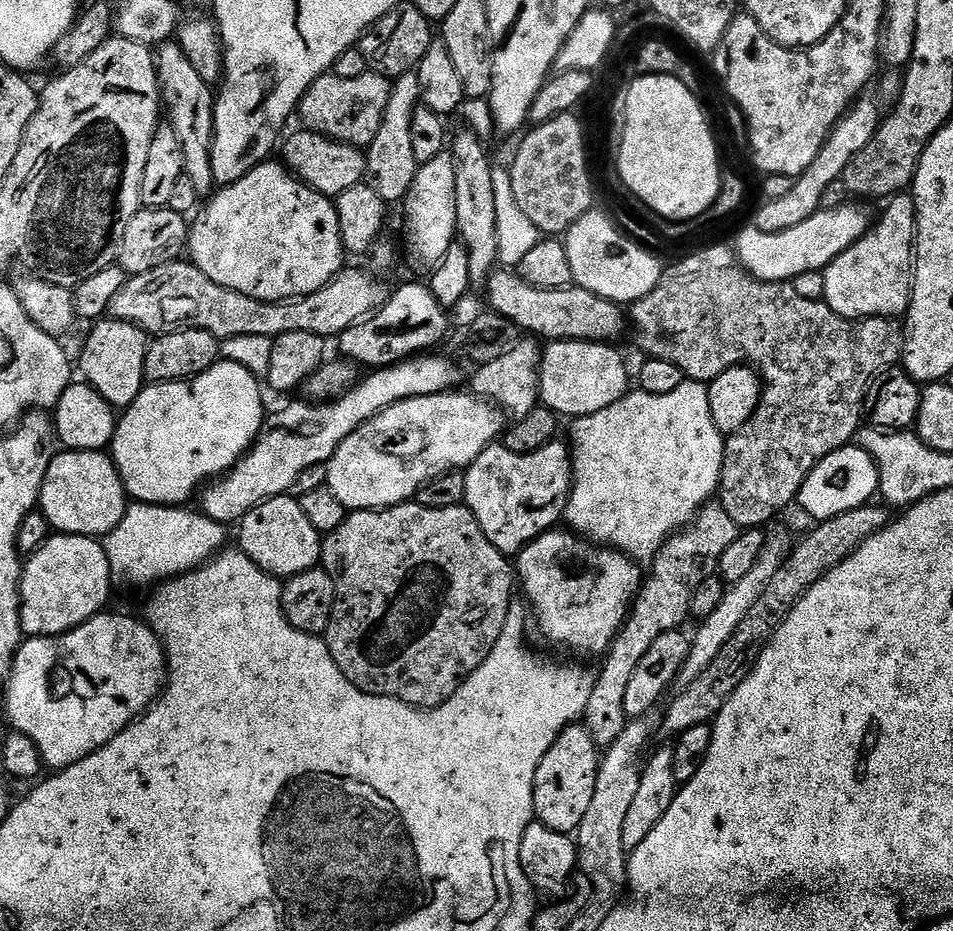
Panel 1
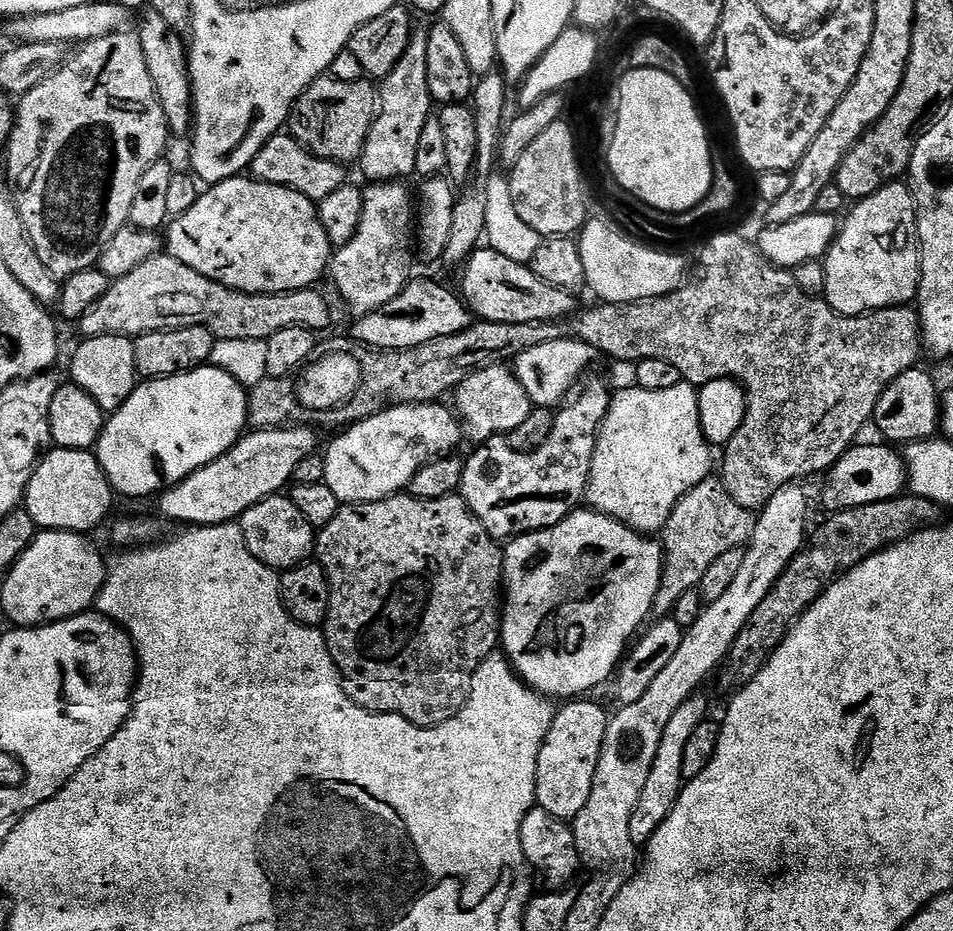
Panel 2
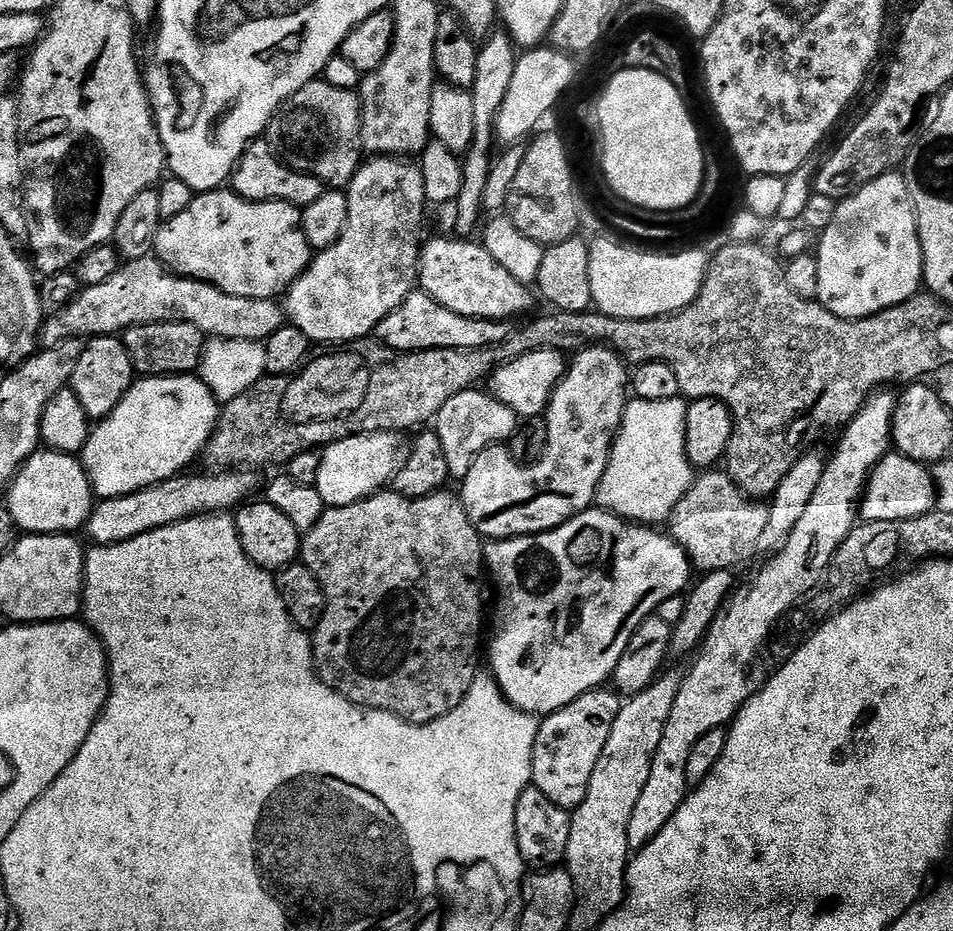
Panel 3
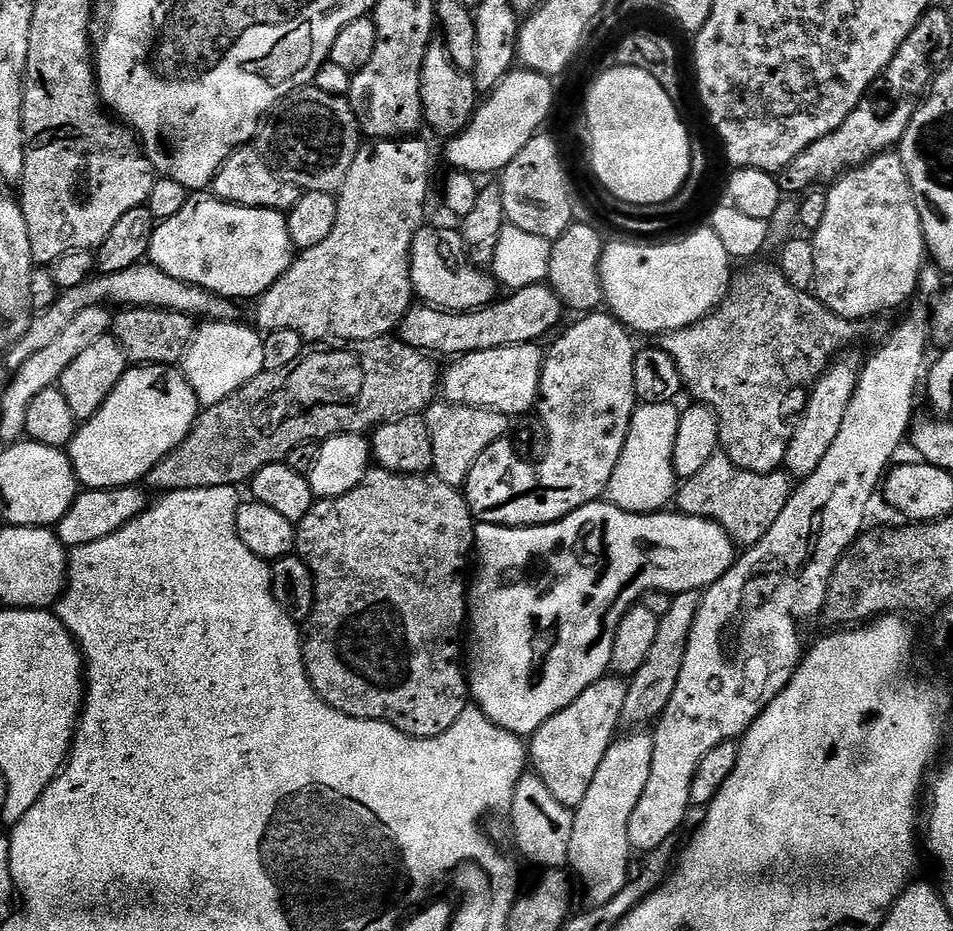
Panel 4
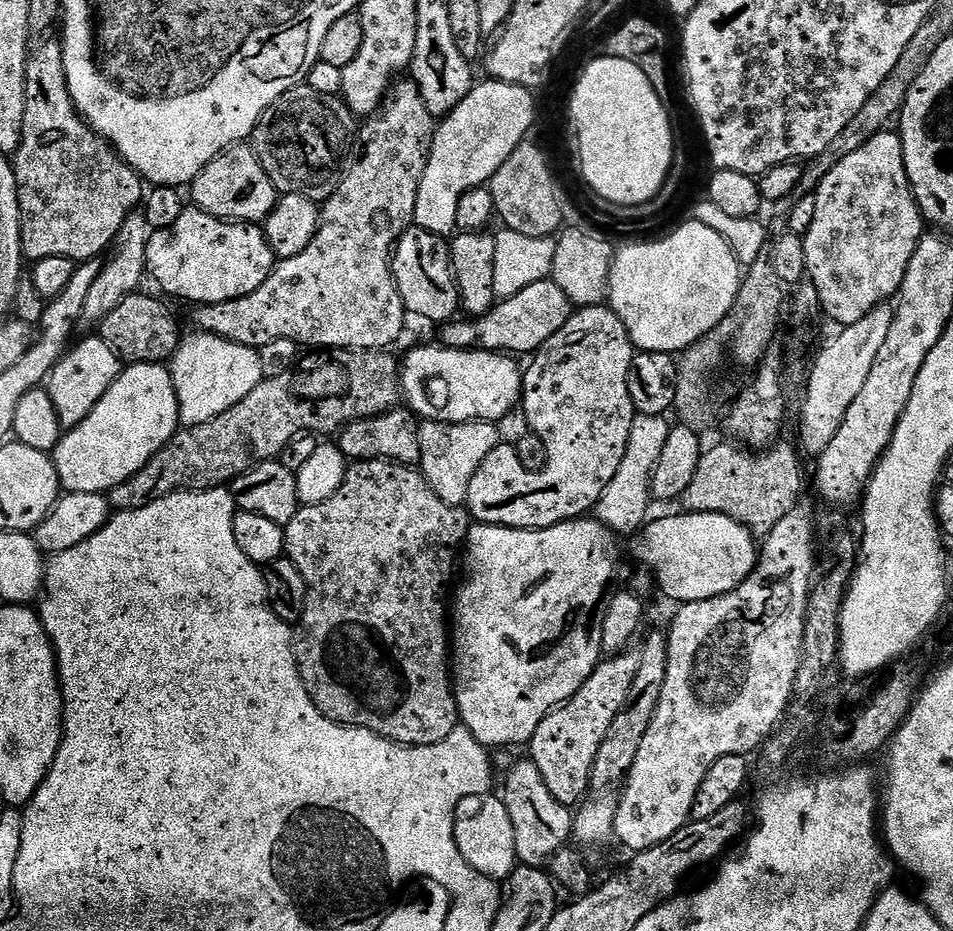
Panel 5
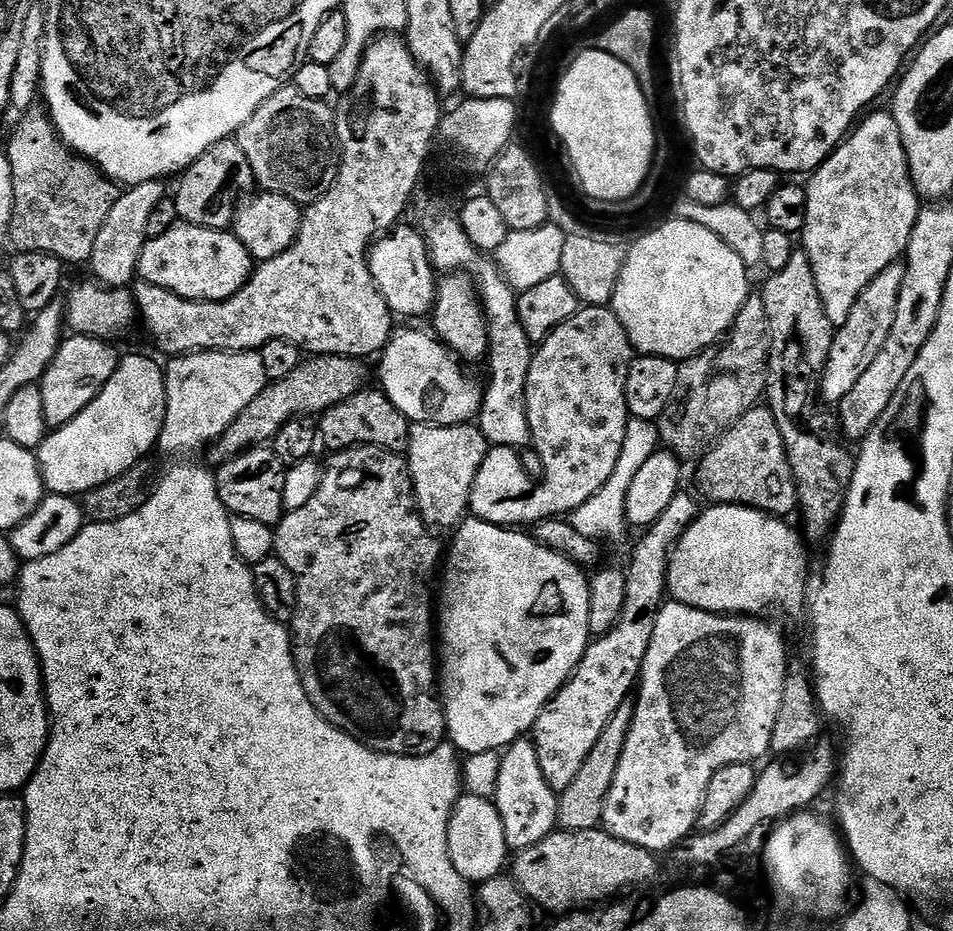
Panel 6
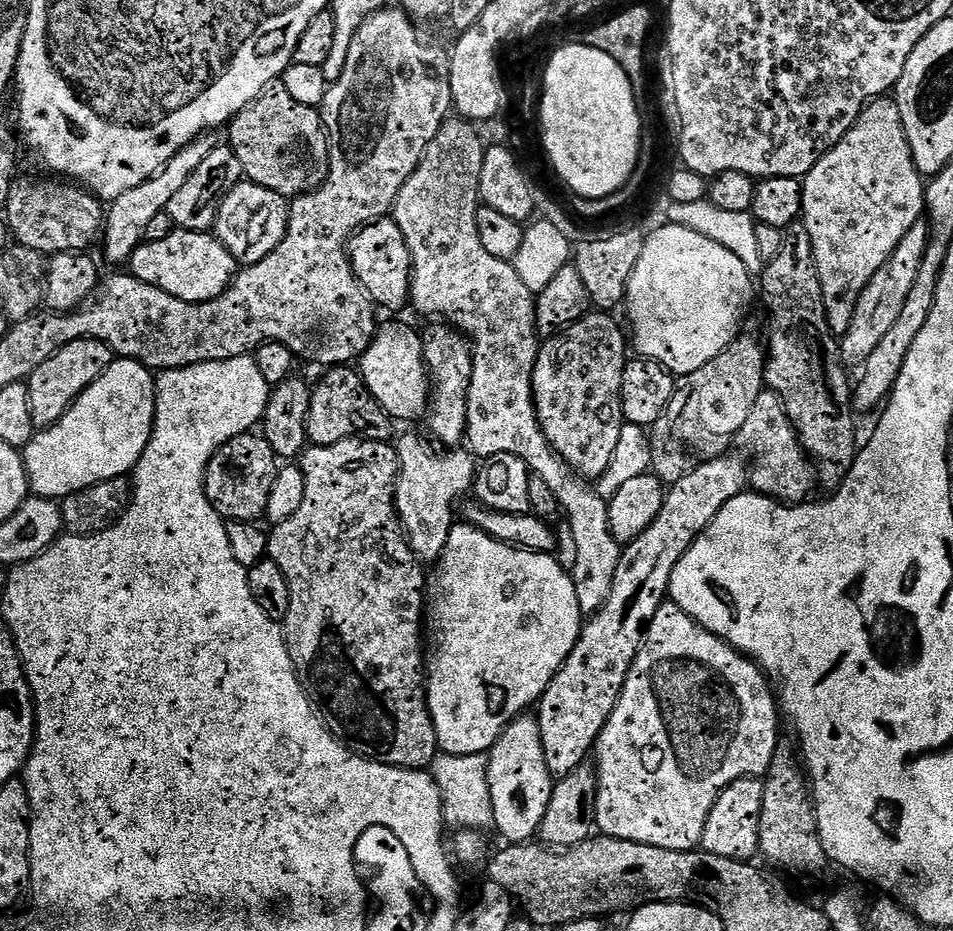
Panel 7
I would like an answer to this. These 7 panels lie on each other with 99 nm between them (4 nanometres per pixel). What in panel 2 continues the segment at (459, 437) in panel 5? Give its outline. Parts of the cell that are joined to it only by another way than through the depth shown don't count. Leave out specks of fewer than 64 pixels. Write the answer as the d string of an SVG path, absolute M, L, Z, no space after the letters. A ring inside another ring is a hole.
M504 364L474 372L457 386L453 398L463 433L467 439L476 441L476 444L494 436L508 435L518 428L534 409L516 375Z

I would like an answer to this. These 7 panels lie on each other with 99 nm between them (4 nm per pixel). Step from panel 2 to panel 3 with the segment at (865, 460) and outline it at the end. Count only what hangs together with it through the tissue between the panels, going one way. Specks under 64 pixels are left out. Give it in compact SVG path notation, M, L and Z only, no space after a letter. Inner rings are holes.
M889 454L883 456L868 473L858 512L864 520L905 520L933 511L937 504L933 473L917 460L899 454Z

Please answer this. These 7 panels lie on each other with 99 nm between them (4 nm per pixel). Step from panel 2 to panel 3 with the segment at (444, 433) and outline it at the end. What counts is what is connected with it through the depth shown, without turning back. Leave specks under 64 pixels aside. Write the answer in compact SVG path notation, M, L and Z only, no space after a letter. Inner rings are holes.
M393 431L370 432L342 438L323 449L314 487L327 507L352 505L378 491L392 479L398 468L395 461L398 442Z

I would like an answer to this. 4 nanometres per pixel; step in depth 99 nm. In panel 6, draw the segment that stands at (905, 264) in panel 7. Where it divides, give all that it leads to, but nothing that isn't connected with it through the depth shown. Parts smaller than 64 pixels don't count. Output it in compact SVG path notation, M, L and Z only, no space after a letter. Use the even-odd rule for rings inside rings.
M897 262L878 274L860 296L848 321L833 335L832 349L820 383L820 395L829 405L839 405L840 400L854 390L858 378L870 370L870 362L878 358L878 350L882 350L886 338L890 338L890 326L894 326L894 314L898 314L898 294L902 290L904 269L905 265Z

